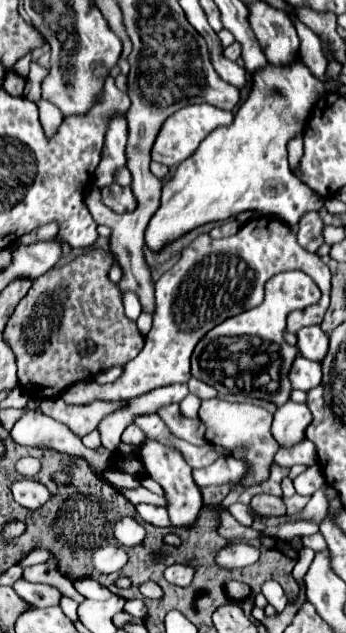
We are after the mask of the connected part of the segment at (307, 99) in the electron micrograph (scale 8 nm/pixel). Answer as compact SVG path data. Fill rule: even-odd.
M300 54L292 64L274 66L268 62L254 72L248 98L234 112L232 124L210 132L198 146L198 152L178 164L174 180L162 188L162 204L144 236L148 248L160 250L200 224L224 220L246 210L276 214L286 224L296 224L302 212L320 210L324 198L316 196L292 174L286 146L294 136L304 132L312 108L322 96L324 82L310 72Z

